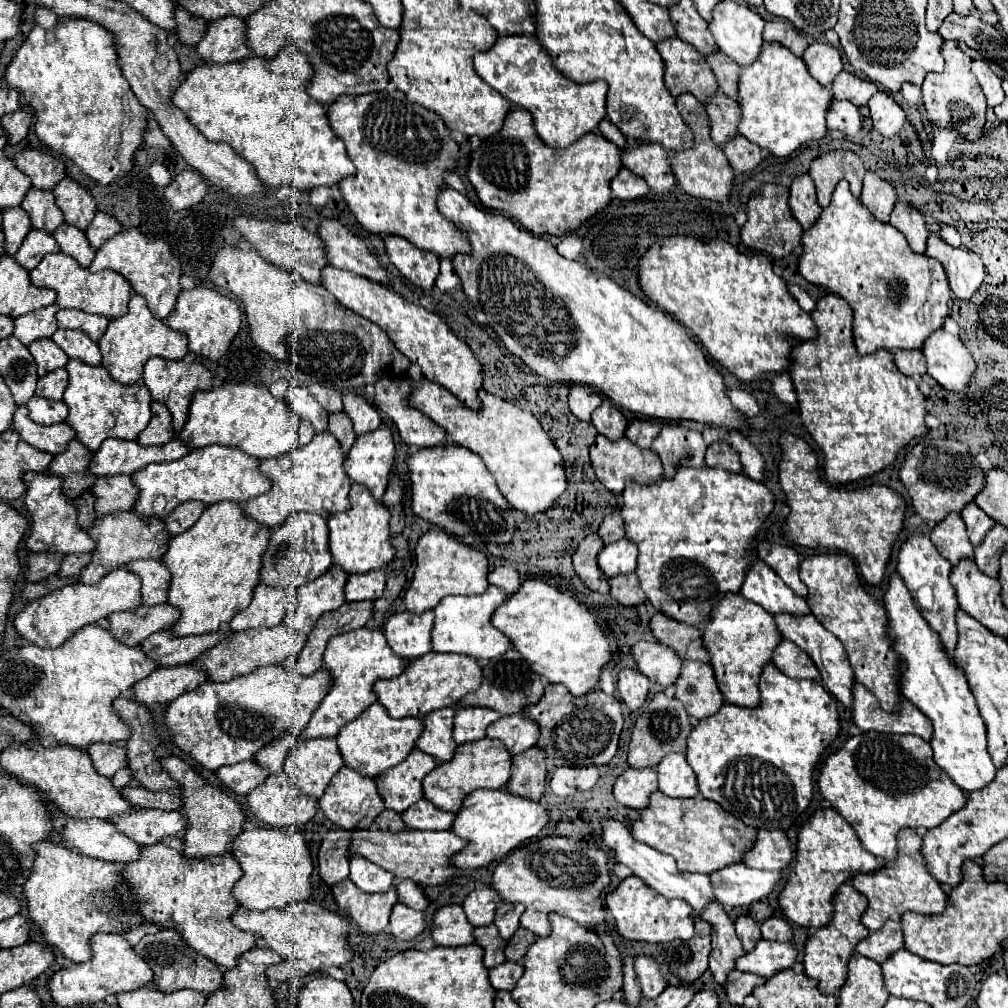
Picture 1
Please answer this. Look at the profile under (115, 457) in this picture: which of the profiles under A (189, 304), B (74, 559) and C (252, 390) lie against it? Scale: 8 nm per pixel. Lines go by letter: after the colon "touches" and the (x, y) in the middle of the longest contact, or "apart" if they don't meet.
A: apart
B: apart
C: touches (183, 442)

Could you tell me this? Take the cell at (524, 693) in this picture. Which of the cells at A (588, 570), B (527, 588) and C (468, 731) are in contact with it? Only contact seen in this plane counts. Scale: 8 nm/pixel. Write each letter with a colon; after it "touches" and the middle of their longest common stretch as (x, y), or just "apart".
A: apart
B: touches (527, 664)
C: touches (481, 706)

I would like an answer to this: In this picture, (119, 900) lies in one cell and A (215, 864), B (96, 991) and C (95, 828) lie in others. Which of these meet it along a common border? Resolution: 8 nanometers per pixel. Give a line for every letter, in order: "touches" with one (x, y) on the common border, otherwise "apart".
A: touches (130, 891)
B: touches (89, 945)
C: touches (86, 854)

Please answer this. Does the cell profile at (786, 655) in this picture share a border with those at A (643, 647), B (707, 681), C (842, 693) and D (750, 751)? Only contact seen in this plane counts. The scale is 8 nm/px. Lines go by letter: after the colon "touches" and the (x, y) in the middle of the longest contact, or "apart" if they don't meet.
A: apart
B: apart
C: touches (806, 653)
D: touches (792, 676)

